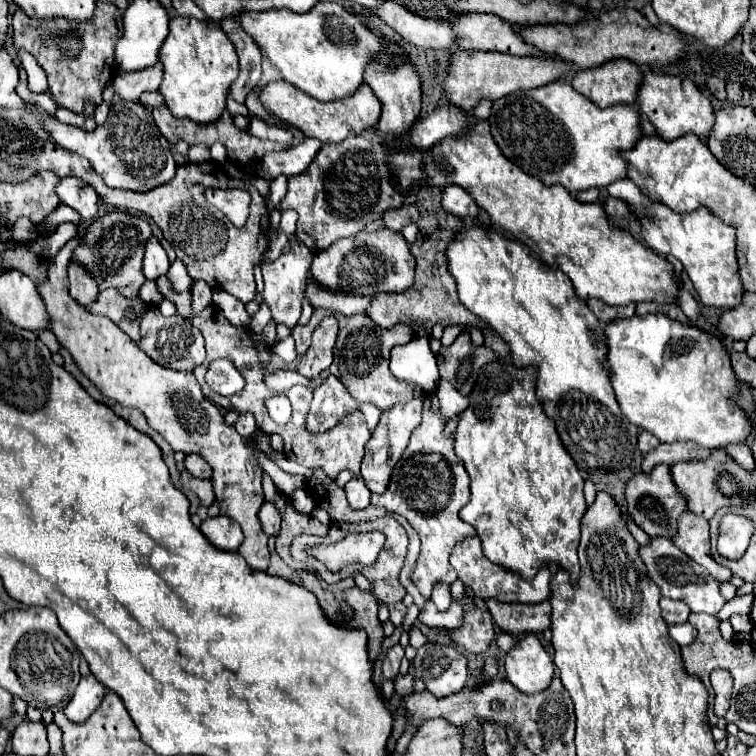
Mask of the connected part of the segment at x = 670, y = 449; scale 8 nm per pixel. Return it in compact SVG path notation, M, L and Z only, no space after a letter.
M672 442L672 444L660 444L656 450L644 454L642 470L650 472L656 464L676 464L682 460L702 460L708 458L710 450L702 448L694 442Z

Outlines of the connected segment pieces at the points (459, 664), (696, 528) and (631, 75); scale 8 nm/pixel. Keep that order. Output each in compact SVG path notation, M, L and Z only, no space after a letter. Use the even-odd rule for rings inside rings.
M428 642L418 648L412 666L416 678L438 698L460 692L466 682L466 656L452 646Z
M682 512L682 518L678 518L678 530L672 536L672 542L694 562L704 566L714 578L722 582L730 578L730 570L724 570L722 566L718 566L710 556L710 536L708 536L706 518L692 512Z
M610 60L598 68L580 70L572 78L572 86L598 108L608 108L614 104L634 104L642 76L634 62Z

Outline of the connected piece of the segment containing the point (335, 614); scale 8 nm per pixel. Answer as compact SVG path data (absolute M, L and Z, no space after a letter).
M296 572L296 578L298 578L298 584L308 588L310 592L314 592L314 596L318 598L318 604L324 612L324 616L334 624L334 626L340 626L340 628L364 628L366 634L368 634L368 658L370 662L374 662L378 658L378 652L380 652L380 644L384 640L384 634L382 634L382 624L378 620L378 602L374 600L372 594L368 592L362 592L360 588L350 588L350 590L342 590L342 592L326 592L322 586L320 586L320 580L312 574L312 572Z

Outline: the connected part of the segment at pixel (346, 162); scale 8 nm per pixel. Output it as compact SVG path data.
M350 136L342 144L322 144L318 156L306 172L288 178L288 192L280 202L280 210L298 212L296 236L312 252L326 250L334 240L348 238L364 230L372 220L380 220L388 208L406 202L404 192L386 164L386 146L366 136Z

